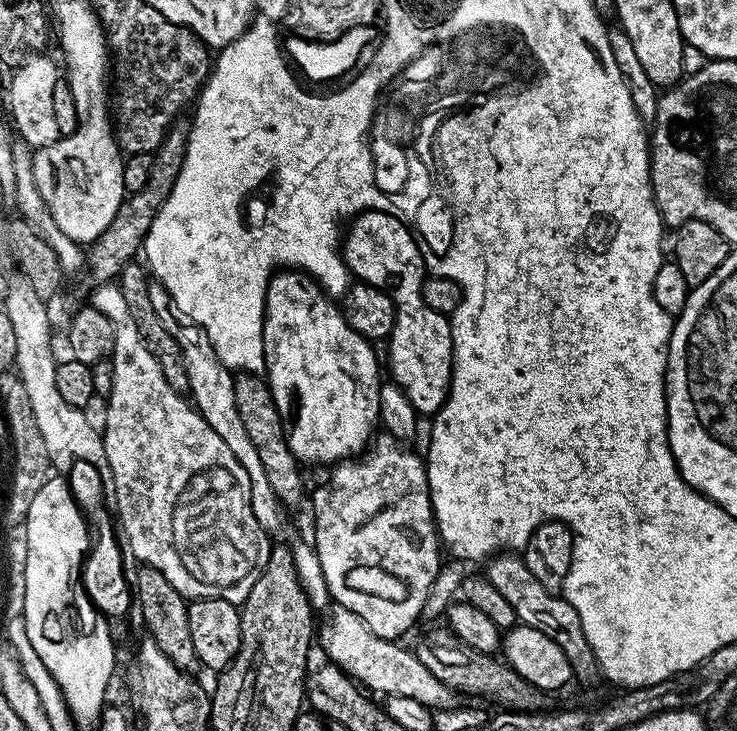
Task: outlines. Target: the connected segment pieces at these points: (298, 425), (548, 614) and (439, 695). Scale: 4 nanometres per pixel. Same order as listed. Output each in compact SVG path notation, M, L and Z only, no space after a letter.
M280 270L268 281L268 294L264 303L264 342L270 359L266 364L266 379L272 390L272 397L278 406L278 414L284 419L284 431L288 434L288 445L297 461L308 464L335 465L349 458L356 458L369 447L370 441L377 435L380 424L380 364L376 361L376 352L371 343L359 336L346 322L343 311L334 305L333 297L329 296L315 280L306 272L299 270Z
M504 554L499 558L489 559L486 567L488 567L486 569L488 581L502 593L502 598L506 598L506 602L510 602L510 606L514 606L517 621L536 628L539 632L545 632L559 646L562 654L566 654L572 667L572 675L577 681L581 680L582 683L588 684L592 679L597 679L598 669L594 650L590 650L586 634L582 634L582 622L578 622L578 610L574 610L574 606L570 606L570 602L565 600L563 595L548 592L546 586L542 586L542 582L538 582L538 578L530 574L530 570L519 555Z
M333 603L327 609L328 621L318 628L318 648L325 652L327 659L336 664L347 676L351 676L357 685L363 686L369 693L381 692L381 697L401 696L402 698L414 698L422 702L431 710L453 707L454 693L420 661L415 651L399 648L401 645L394 640L378 638L354 614L354 610L346 610L346 606Z

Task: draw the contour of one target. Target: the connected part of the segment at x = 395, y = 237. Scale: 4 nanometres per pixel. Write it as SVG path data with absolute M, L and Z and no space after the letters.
M369 210L361 212L347 225L346 235L342 240L342 255L348 263L348 271L357 281L373 284L391 296L396 307L396 321L392 334L387 341L388 360L392 363L391 379L410 398L417 413L435 414L448 401L448 391L452 386L452 322L440 312L430 310L422 298L422 289L426 279L424 272L424 256L417 237L412 236L413 229L399 216L391 216L389 212Z

